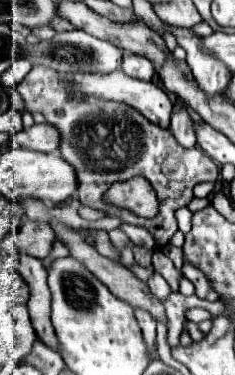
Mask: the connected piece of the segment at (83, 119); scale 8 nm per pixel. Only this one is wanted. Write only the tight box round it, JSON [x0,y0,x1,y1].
[22,66,218,246]

